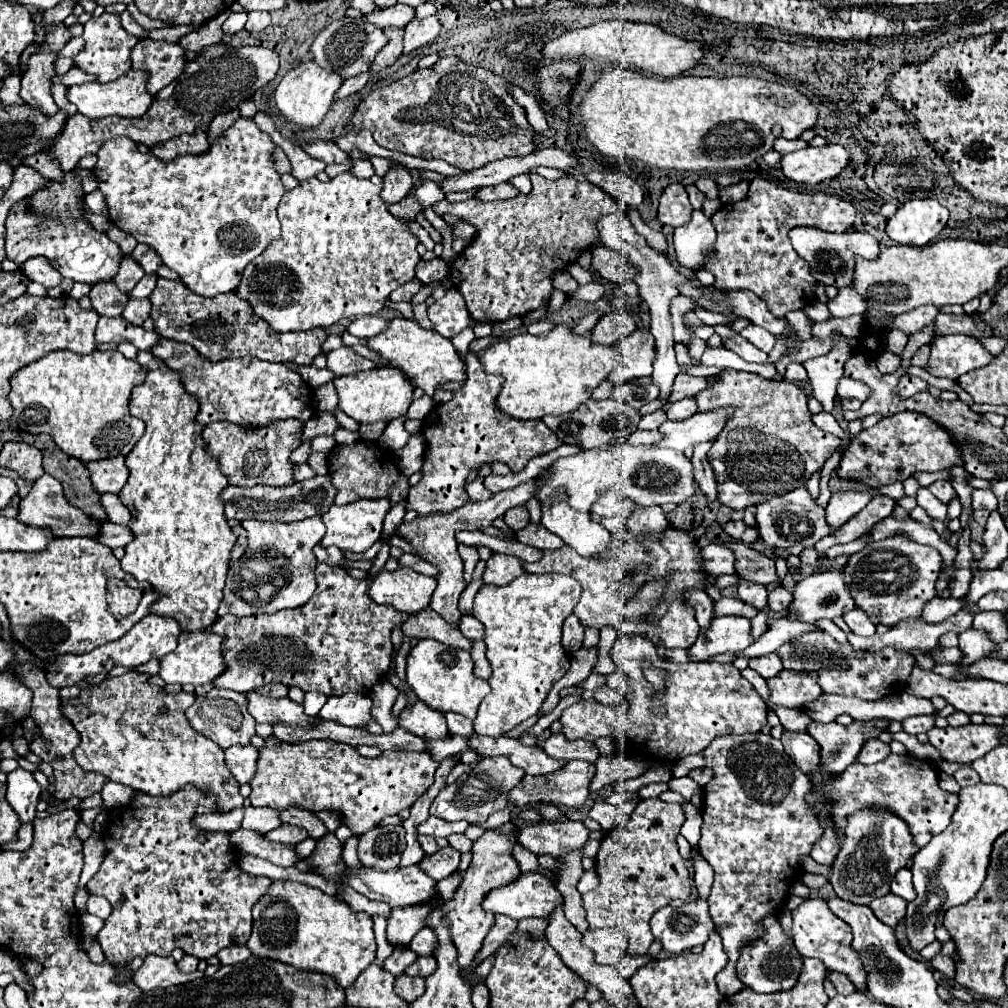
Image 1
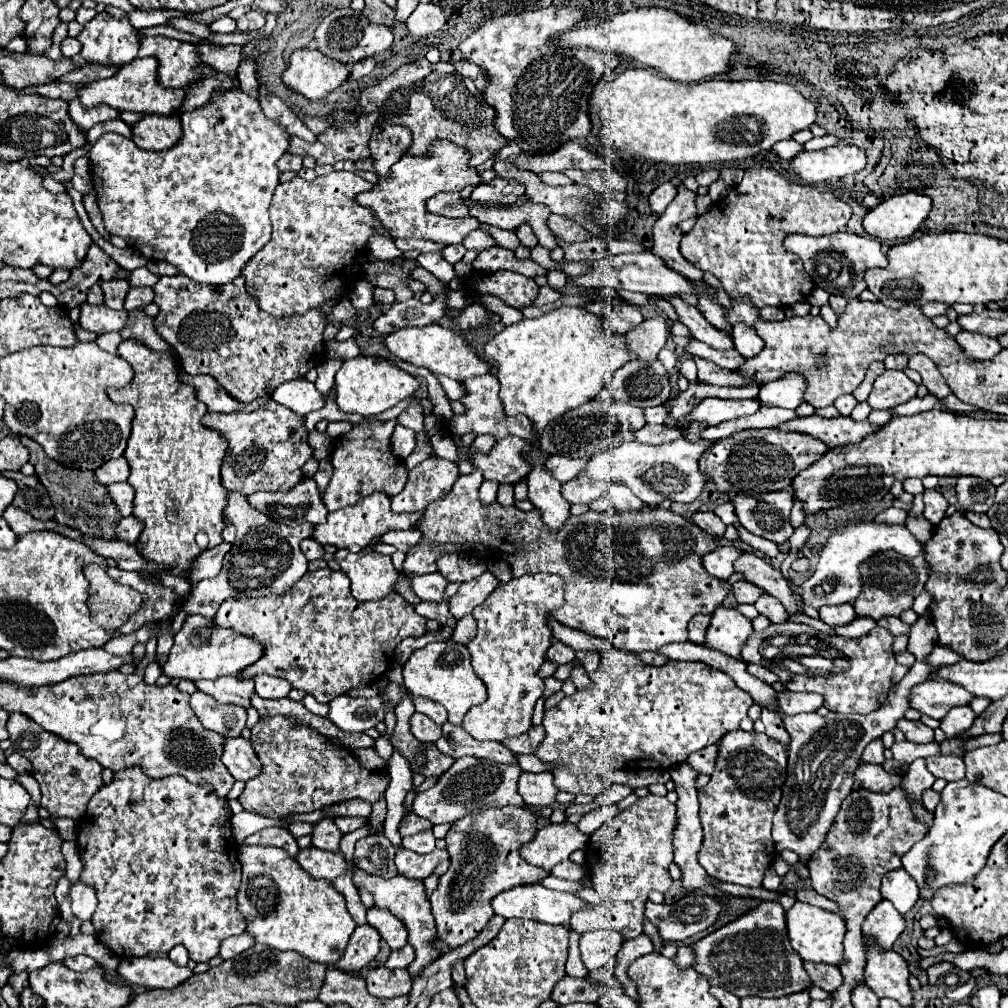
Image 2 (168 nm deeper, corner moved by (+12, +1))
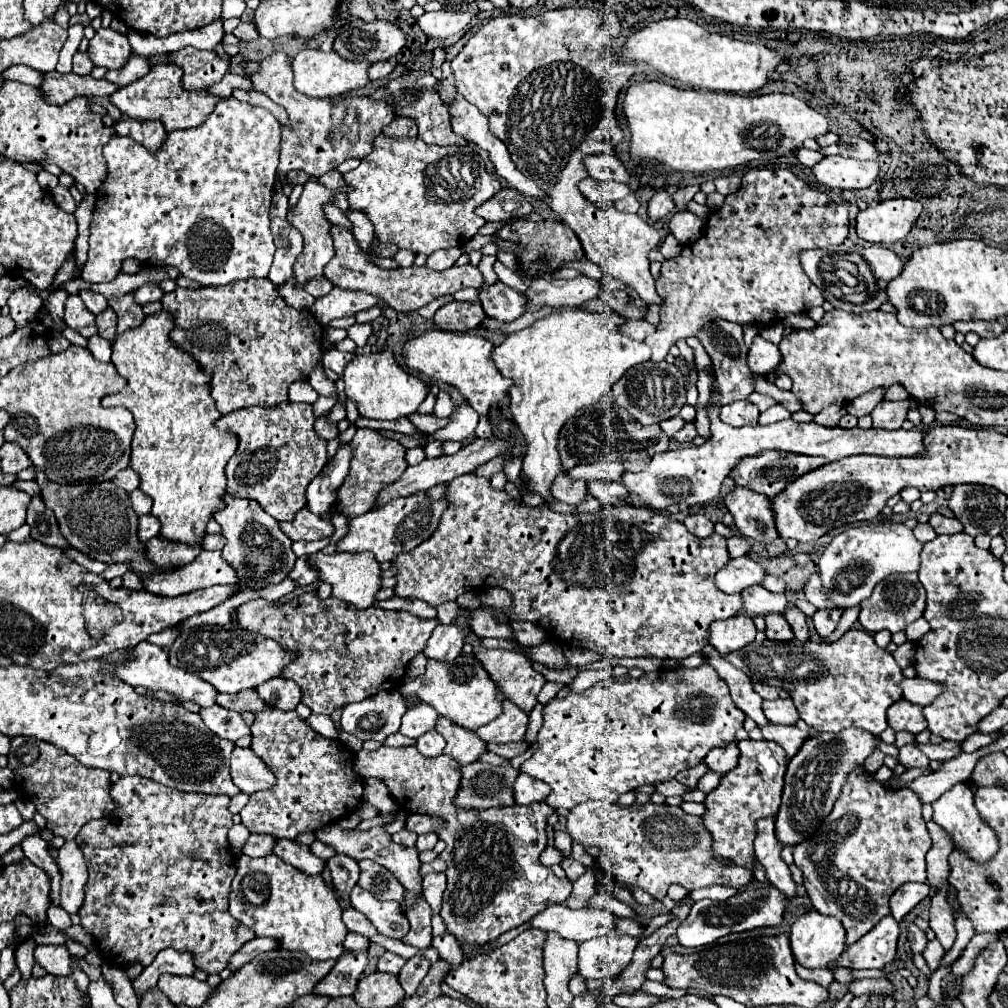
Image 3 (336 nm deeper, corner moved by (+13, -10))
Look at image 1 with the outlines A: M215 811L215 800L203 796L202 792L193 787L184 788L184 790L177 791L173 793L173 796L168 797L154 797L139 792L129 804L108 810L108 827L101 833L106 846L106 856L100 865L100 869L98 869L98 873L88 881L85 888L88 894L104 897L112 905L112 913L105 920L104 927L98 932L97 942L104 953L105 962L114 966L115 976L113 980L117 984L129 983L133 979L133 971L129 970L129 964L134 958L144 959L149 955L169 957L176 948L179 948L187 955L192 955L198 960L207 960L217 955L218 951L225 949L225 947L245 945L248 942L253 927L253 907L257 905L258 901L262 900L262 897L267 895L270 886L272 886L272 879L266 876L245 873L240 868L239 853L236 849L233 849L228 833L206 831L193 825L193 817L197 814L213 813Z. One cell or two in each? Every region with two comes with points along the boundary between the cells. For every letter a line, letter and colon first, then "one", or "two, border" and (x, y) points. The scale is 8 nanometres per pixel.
A: one

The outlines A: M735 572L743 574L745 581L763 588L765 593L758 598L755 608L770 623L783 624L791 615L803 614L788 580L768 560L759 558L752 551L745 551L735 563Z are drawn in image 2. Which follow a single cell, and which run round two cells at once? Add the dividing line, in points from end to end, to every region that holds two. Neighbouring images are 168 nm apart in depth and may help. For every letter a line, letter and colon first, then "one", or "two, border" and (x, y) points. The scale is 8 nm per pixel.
A: two, border (765, 593), (771, 594), (789, 616)

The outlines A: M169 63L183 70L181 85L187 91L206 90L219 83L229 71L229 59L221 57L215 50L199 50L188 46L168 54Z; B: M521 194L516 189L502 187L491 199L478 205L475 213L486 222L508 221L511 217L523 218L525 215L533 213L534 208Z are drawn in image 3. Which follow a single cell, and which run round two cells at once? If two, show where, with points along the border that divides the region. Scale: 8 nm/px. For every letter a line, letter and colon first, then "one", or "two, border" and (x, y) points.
A: one
B: one

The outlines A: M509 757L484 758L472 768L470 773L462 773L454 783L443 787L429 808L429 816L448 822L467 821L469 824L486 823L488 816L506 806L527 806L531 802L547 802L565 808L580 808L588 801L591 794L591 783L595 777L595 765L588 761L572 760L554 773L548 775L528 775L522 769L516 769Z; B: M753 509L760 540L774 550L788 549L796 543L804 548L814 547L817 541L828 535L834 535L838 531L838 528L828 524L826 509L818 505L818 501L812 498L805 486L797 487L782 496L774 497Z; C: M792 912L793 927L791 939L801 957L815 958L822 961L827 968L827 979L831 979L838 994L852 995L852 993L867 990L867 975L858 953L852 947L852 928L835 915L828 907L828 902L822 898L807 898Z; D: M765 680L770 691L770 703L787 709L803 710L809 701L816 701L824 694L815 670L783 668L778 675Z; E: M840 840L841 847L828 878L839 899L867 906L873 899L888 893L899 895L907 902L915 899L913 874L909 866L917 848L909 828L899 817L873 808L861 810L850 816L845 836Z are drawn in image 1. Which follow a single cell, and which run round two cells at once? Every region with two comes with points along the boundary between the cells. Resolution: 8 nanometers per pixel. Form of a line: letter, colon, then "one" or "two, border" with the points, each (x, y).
A: two, border (524, 775), (506, 794), (506, 801), (509, 804)
B: one
C: two, border (827, 970), (842, 972), (857, 991)
D: one
E: two, border (908, 867), (902, 867), (893, 876), (890, 883), (891, 892)

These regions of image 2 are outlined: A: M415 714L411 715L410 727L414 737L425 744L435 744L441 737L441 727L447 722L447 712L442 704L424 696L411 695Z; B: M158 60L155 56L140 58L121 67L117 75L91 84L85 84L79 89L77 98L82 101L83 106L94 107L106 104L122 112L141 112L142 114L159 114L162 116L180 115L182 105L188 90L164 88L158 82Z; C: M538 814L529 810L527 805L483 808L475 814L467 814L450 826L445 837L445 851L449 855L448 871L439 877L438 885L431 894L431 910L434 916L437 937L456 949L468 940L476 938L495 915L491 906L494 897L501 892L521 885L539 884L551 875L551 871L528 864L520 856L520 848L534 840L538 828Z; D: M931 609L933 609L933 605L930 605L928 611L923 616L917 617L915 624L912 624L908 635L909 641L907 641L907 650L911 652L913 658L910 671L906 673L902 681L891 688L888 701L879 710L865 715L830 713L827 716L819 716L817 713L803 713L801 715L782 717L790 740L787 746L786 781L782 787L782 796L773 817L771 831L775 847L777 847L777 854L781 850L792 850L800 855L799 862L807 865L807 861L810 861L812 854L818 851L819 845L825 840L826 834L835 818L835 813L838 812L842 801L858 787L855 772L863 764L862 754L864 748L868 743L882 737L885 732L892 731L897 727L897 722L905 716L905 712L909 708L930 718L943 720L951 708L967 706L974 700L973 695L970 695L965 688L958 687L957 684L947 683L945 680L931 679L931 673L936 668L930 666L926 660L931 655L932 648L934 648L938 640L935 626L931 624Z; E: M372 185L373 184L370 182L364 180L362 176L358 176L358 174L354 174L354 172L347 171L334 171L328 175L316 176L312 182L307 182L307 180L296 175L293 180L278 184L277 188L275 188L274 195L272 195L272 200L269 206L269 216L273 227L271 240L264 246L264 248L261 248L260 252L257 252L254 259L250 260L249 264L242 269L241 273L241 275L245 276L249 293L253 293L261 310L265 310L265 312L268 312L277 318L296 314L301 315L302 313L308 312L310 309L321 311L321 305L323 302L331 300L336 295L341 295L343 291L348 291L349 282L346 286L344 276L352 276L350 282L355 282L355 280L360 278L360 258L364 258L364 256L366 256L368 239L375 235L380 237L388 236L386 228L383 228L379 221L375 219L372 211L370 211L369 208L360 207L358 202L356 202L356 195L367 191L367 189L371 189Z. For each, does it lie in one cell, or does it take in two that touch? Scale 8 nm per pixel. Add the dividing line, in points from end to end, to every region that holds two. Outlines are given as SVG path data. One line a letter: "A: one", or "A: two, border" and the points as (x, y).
A: two, border (415, 712), (418, 711), (427, 715), (441, 726)
B: one
C: one
D: two, border (930, 679), (917, 683), (909, 691), (909, 707)
E: one

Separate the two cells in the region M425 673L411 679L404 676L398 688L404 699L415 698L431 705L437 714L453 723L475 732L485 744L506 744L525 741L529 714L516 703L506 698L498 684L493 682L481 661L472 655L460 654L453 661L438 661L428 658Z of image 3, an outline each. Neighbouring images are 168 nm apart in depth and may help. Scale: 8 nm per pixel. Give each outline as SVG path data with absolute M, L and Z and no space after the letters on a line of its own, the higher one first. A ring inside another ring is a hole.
M460 654L453 661L438 661L428 658L425 673L411 679L404 676L398 688L404 699L415 698L418 702L431 705L437 714L453 721L453 723L475 732L478 727L487 725L502 713L498 699L499 686L493 682L481 661L472 655Z
M498 690L498 699L501 702L502 713L487 725L482 725L475 730L475 734L485 744L506 744L525 741L529 714L522 711L516 703L506 698L504 693Z

